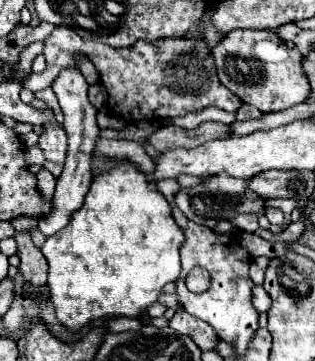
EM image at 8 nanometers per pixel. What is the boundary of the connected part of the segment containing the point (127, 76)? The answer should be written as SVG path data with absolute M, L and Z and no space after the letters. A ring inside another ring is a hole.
M57 26L51 36L45 38L43 54L47 58L47 68L41 74L31 74L23 82L25 88L37 92L51 86L51 82L59 76L59 70L71 68L73 56L81 54L87 56L99 72L99 80L109 94L109 112L127 122L145 118L175 118L209 106L237 112L241 106L241 100L233 92L229 92L223 84L219 86L215 60L205 40L161 38L159 42L135 42L129 48L111 48L101 42L83 40L69 26Z

